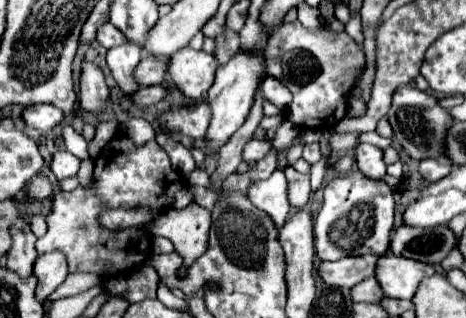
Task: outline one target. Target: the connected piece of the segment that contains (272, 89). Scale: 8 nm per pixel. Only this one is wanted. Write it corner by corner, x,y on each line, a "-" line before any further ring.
267,76
261,84
261,92
263,92
263,98
273,102
277,108
285,110
289,104
291,104
291,92
273,76

